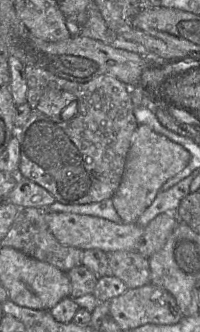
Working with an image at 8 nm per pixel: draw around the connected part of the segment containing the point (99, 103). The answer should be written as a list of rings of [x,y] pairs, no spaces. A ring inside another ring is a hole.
[[[30,65],[24,66],[27,81],[27,103],[32,108],[26,124],[17,129],[20,143],[18,176],[37,183],[50,192],[56,201],[67,205],[82,205],[110,199],[121,183],[132,135],[138,127],[134,105],[126,84],[110,75],[101,75],[86,83],[76,83],[57,78],[48,71]],[[49,91],[71,94],[77,103],[77,113],[69,120],[51,118],[37,110],[42,96]]]

